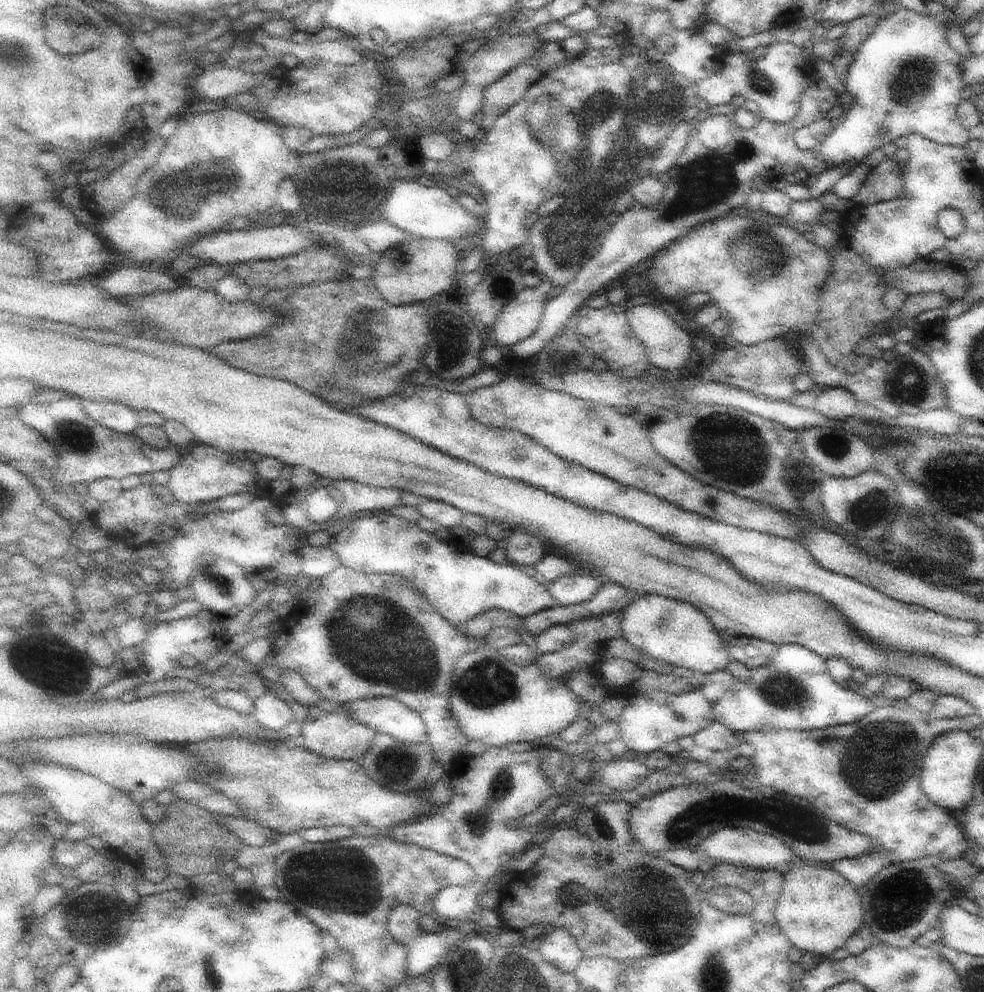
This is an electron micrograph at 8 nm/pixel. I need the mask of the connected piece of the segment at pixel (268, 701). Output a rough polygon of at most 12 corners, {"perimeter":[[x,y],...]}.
{"perimeter":[[272,692],[253,703],[253,719],[270,732],[297,715],[290,701]]}

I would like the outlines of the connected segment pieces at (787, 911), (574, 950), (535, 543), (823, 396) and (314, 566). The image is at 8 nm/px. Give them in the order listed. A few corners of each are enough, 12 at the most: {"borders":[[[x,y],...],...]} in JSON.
{"borders":[[[792,866],[775,908],[802,952],[841,955],[865,923],[857,888]],[[550,929],[539,950],[573,973],[585,957],[566,929]],[[509,532],[503,545],[514,565],[534,567],[547,553],[530,534]],[[822,388],[815,409],[832,421],[855,416],[847,388]],[[306,543],[297,553],[303,574],[323,579],[342,565],[330,546]]]}

